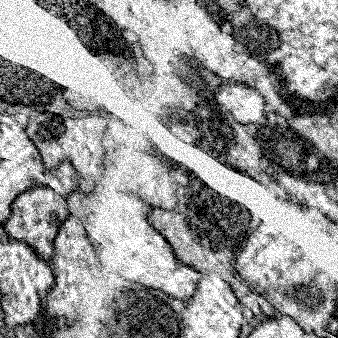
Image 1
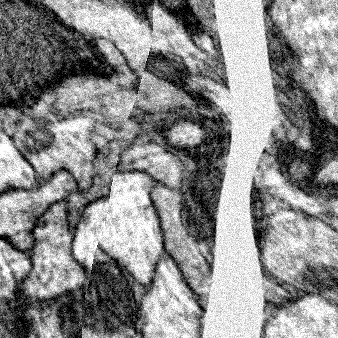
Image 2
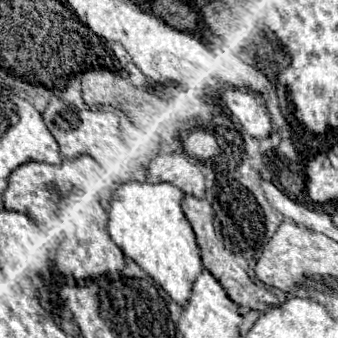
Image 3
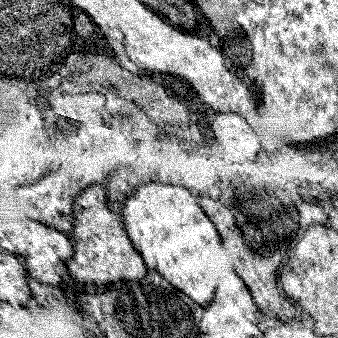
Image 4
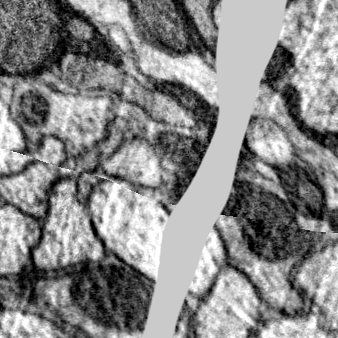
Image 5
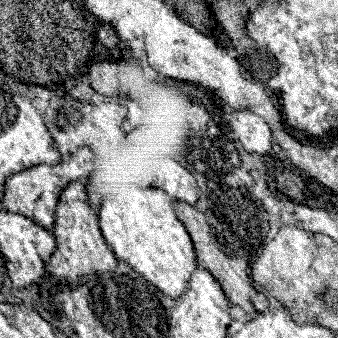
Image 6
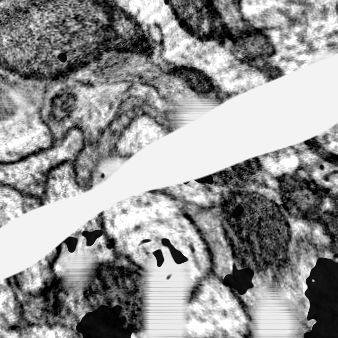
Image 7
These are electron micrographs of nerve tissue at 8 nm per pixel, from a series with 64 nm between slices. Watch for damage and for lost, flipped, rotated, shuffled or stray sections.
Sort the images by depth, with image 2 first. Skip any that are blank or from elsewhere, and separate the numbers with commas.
2, 3, 1, 6, 4, 7, 5

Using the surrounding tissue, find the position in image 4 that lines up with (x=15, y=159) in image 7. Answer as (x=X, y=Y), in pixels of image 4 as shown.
(x=33, y=181)

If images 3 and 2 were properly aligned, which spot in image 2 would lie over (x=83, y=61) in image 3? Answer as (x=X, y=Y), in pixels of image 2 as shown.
(x=62, y=67)

